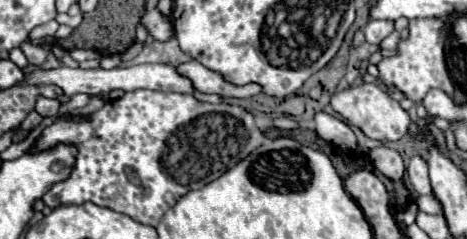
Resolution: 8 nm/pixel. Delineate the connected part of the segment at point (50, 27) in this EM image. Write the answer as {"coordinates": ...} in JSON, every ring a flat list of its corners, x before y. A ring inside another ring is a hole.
{"coordinates":[[56,20,49,21,45,25,39,25,37,29,33,29,33,33,29,34,31,41,42,40,43,38,53,37,59,28,59,23]]}

